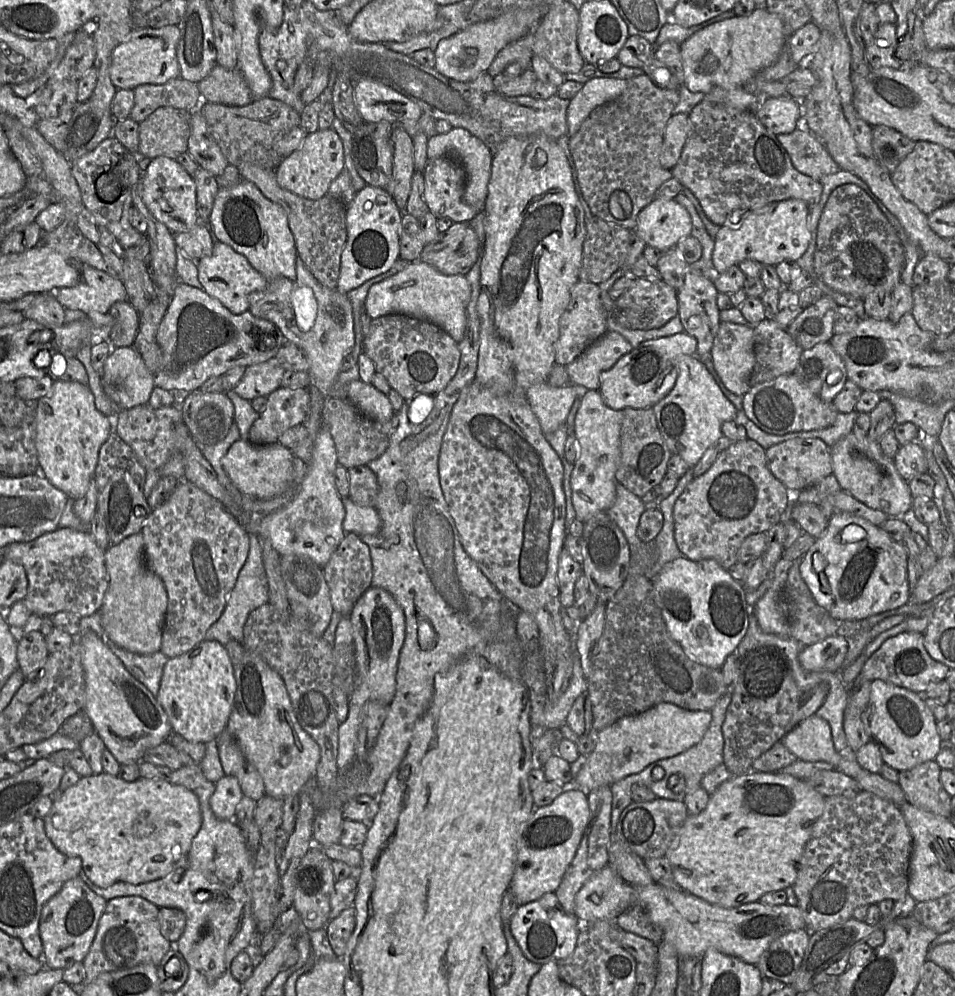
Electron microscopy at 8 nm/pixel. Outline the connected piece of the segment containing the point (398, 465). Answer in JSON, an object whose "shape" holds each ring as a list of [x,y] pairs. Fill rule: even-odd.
{"shape":[[[483,247],[477,261],[465,275],[469,282],[471,294],[466,306],[467,325],[463,339],[457,343],[460,360],[457,371],[451,381],[438,394],[434,395],[434,406],[427,418],[420,423],[410,421],[408,410],[412,401],[404,401],[401,409],[395,413],[397,426],[393,431],[385,452],[366,465],[377,478],[379,492],[374,508],[381,519],[381,528],[376,534],[358,535],[369,547],[372,561],[371,586],[389,592],[401,607],[405,618],[405,638],[400,651],[396,674],[396,692],[389,704],[387,717],[380,729],[374,746],[363,756],[356,756],[353,761],[338,773],[335,785],[329,792],[321,792],[316,786],[311,789],[311,799],[316,812],[334,805],[342,805],[359,795],[378,798],[394,770],[404,759],[413,735],[414,725],[428,710],[434,695],[434,677],[437,673],[447,671],[451,666],[468,654],[483,657],[492,667],[509,678],[521,681],[529,691],[530,698],[530,741],[539,737],[543,731],[559,730],[565,724],[570,705],[581,694],[586,694],[587,680],[583,675],[579,655],[576,652],[575,637],[573,643],[573,671],[566,691],[557,701],[549,701],[541,656],[539,637],[537,643],[522,643],[517,635],[516,616],[519,609],[505,600],[495,589],[478,565],[464,550],[454,520],[450,515],[440,484],[439,455],[442,439],[445,434],[452,408],[461,393],[474,381],[478,362],[480,319],[476,304],[480,292],[480,265]],[[425,620],[433,627],[437,641],[430,650],[424,650],[418,642],[418,624]]]}

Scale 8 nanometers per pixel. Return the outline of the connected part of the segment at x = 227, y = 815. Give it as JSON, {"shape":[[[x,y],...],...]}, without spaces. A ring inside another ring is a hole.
{"shape":[[[224,775],[215,783],[215,790],[210,797],[210,807],[218,819],[233,820],[242,797],[237,778]]]}

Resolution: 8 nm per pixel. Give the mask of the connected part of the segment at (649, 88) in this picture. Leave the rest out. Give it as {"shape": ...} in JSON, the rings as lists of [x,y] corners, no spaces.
{"shape":[[[644,73],[628,79],[625,90],[617,98],[596,107],[570,138],[578,181],[592,215],[634,230],[641,210],[655,198],[660,185],[673,177],[671,170],[662,167],[660,154],[666,125],[678,102],[678,89],[660,89]]]}

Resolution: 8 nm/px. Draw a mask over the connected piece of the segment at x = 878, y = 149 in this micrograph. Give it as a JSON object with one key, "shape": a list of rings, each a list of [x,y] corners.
{"shape":[[[885,125],[872,128],[872,148],[879,162],[890,174],[911,153],[916,142]]]}

